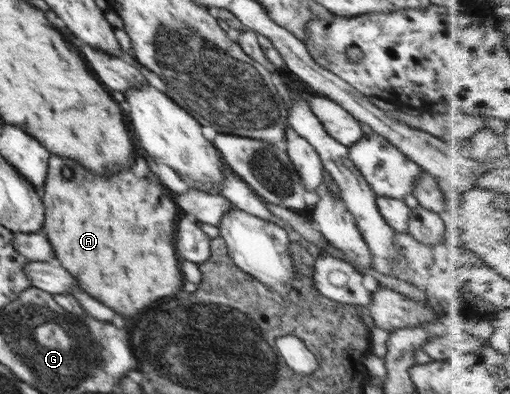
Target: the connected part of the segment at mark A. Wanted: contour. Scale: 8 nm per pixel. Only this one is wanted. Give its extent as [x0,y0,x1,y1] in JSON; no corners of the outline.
[41,155,185,316]

